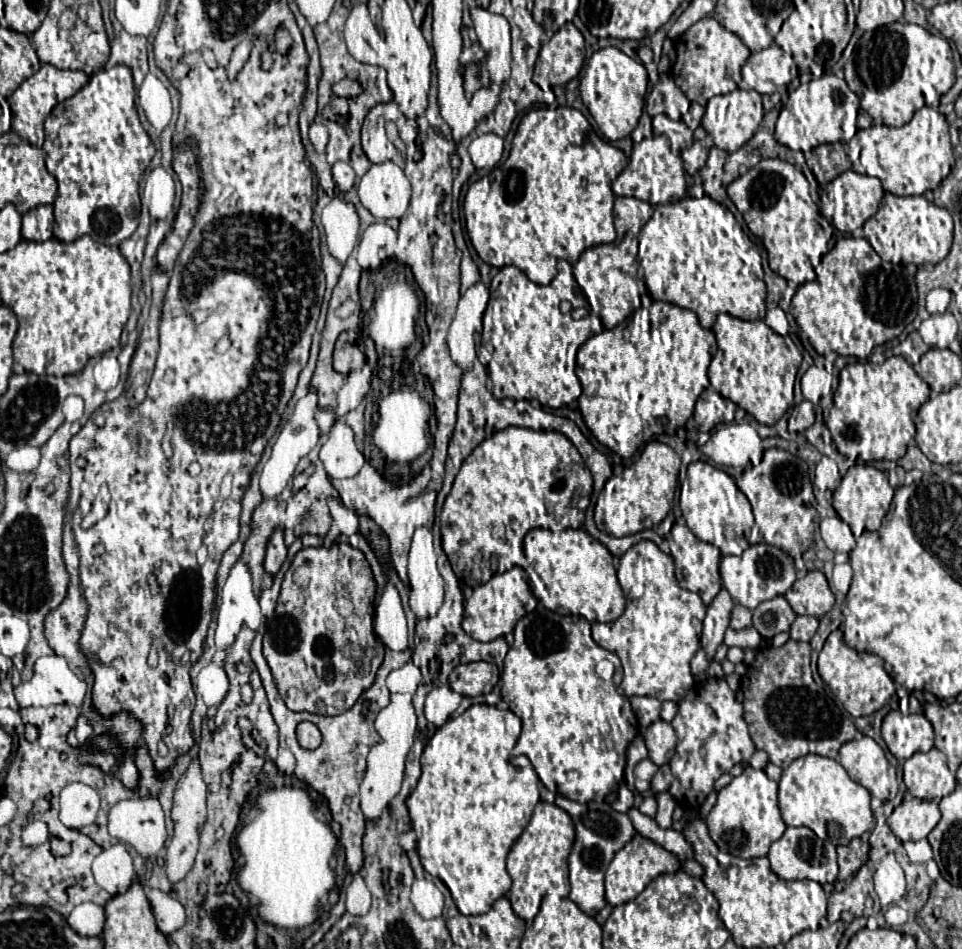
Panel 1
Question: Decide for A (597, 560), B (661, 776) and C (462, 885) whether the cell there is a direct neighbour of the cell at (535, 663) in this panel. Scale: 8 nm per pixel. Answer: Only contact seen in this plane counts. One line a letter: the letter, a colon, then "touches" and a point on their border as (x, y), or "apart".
A: touches (565, 614)
B: apart
C: touches (515, 744)

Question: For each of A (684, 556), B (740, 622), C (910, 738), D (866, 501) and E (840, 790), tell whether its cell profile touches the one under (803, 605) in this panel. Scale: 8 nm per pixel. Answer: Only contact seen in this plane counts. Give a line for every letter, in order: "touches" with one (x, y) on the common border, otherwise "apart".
A: apart
B: apart
C: apart
D: apart
E: apart

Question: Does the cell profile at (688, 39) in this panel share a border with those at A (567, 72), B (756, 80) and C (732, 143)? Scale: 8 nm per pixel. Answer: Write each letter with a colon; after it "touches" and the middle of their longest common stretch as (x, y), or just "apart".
A: apart
B: touches (741, 69)
C: touches (720, 94)

